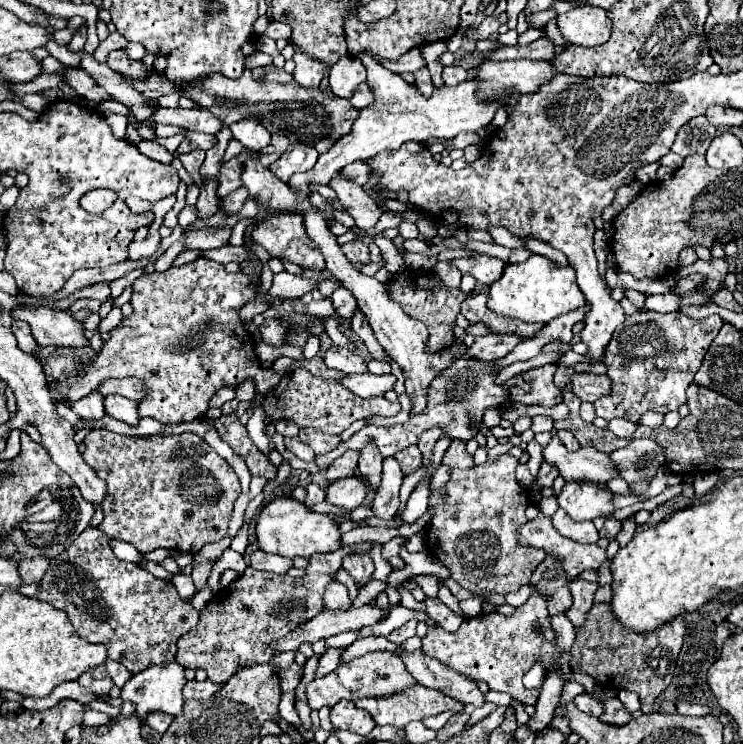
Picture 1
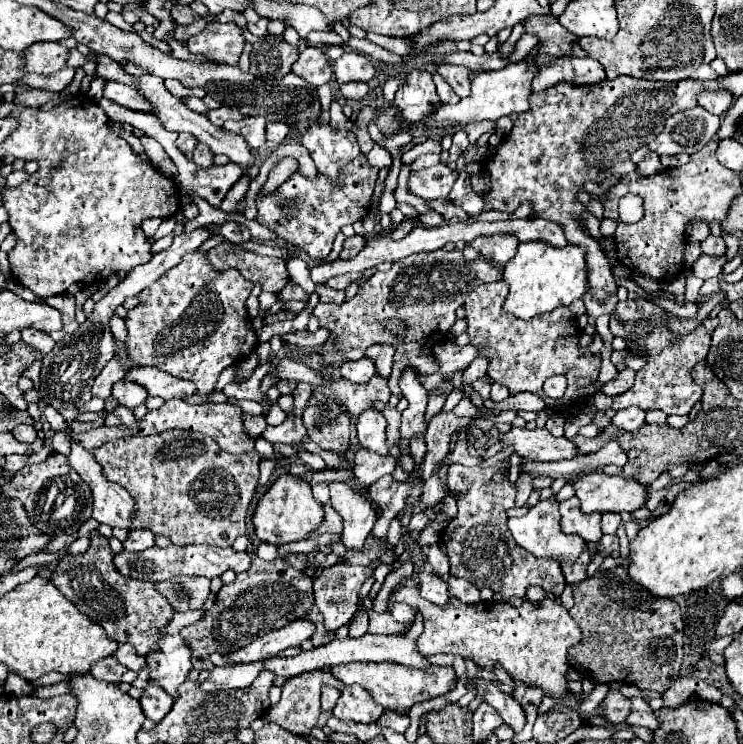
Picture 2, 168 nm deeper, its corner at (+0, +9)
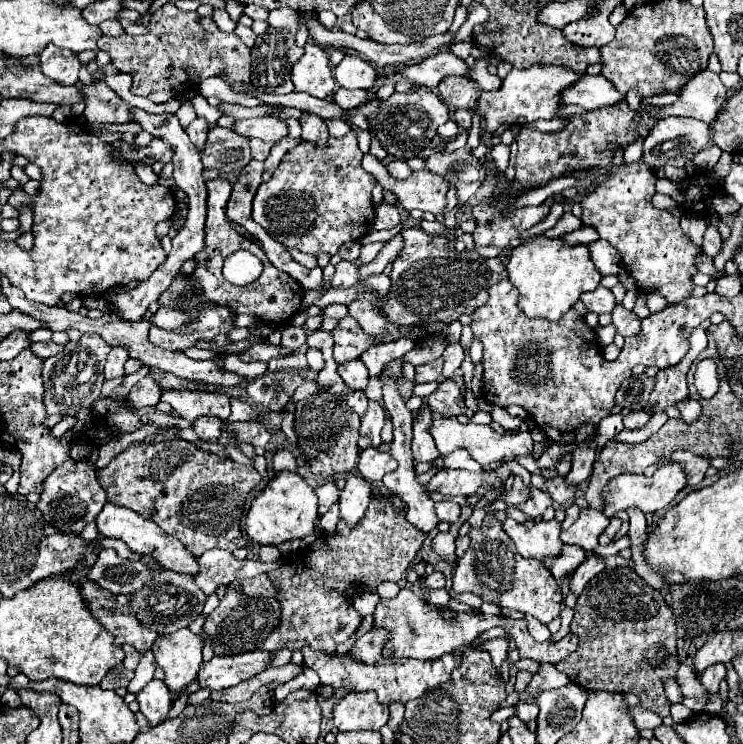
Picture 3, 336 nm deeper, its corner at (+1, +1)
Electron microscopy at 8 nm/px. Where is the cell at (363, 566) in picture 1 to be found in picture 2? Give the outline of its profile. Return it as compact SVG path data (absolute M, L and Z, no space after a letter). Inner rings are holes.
M329 483L331 505L343 519L341 539L347 549L361 549L363 541L371 533L377 511L367 501L365 493L353 489L347 483Z

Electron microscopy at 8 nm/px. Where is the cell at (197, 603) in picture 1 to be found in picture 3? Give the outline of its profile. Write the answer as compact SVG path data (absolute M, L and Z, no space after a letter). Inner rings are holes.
M146 651L135 670L133 679L130 681L127 690L130 693L138 693L148 682L154 678L156 662L152 651Z

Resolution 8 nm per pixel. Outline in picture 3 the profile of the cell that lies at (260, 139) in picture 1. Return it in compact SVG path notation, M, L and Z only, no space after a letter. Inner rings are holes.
M214 127L208 131L208 141L202 153L204 167L216 167L224 173L240 171L250 163L250 141L232 129Z

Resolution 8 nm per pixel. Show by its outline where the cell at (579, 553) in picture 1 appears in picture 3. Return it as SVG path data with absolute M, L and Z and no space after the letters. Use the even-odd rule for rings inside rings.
M506 519L502 523L504 531L510 535L510 539L516 543L516 549L522 557L556 557L564 543L560 541L560 521L538 521L532 529L516 523L514 519Z

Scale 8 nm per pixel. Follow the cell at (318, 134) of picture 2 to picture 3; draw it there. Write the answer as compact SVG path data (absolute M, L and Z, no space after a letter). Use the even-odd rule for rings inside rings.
M304 113L300 125L302 125L302 141L310 141L316 147L328 147L328 129L318 115Z

